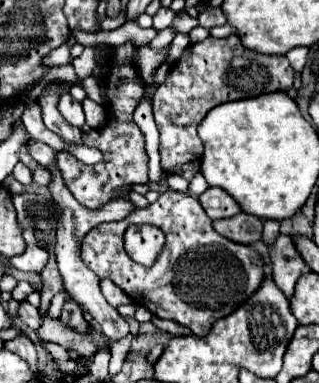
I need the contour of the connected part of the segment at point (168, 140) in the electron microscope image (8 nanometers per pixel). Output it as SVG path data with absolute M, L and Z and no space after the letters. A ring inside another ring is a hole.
M231 35L225 39L209 37L201 43L189 45L183 51L181 59L169 71L167 79L157 87L155 97L153 97L153 115L155 115L159 135L161 135L159 153L161 153L163 171L171 173L175 167L181 167L203 155L203 143L197 135L197 125L203 121L203 117L207 115L209 109L213 109L215 105L227 103L227 101L237 101L237 99L257 97L257 95L279 91L279 89L289 89L293 85L293 77L295 77L295 71L289 65L287 57L277 59L277 57L247 53L241 47L237 35ZM235 57L249 57L251 61L257 61L255 67L257 67L257 71L261 71L261 75L255 81L247 83L243 79L243 71L241 71L241 77L233 79L231 63ZM263 67L267 67L267 69L263 71Z

